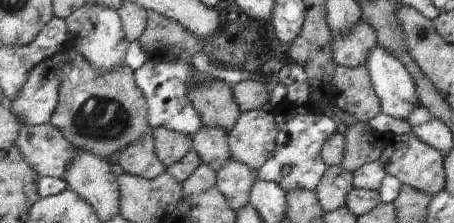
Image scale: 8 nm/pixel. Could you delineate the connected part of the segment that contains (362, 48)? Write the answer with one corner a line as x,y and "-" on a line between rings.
358,20
350,32
346,32
342,38
336,38
332,34
332,62
344,67
364,66
368,60
368,50
377,46
376,32
370,24

